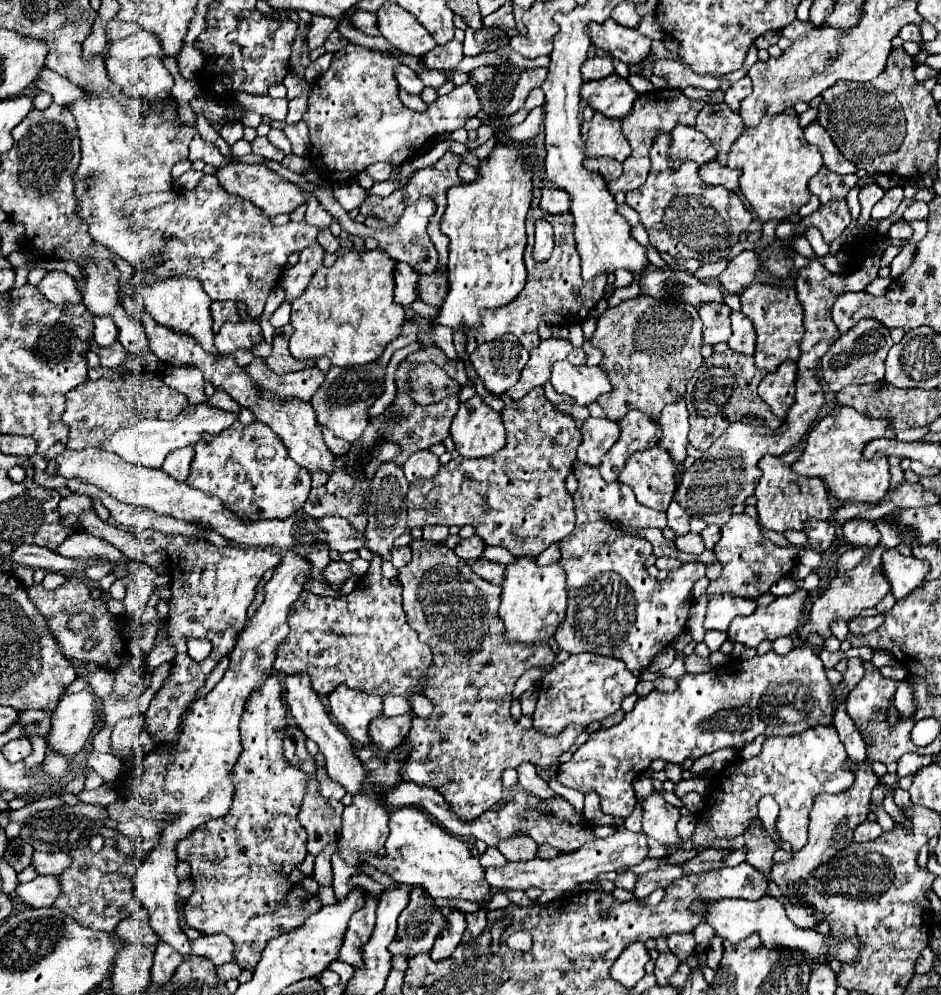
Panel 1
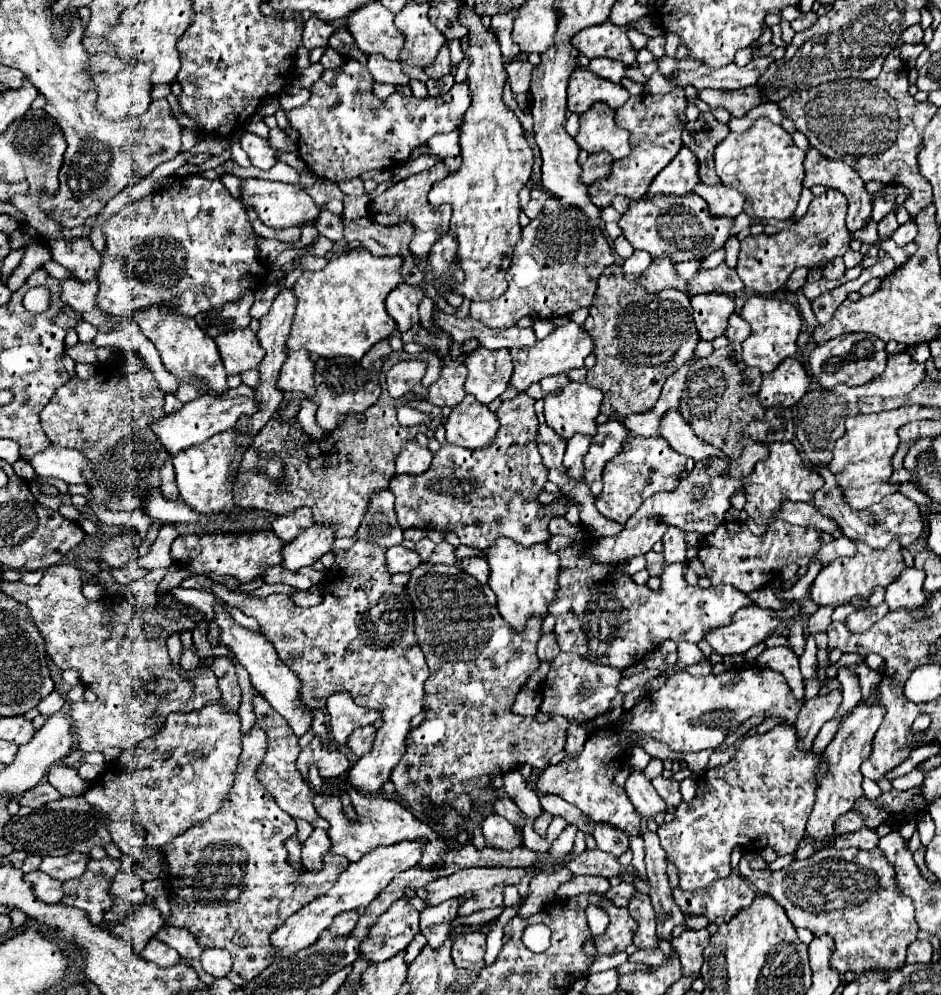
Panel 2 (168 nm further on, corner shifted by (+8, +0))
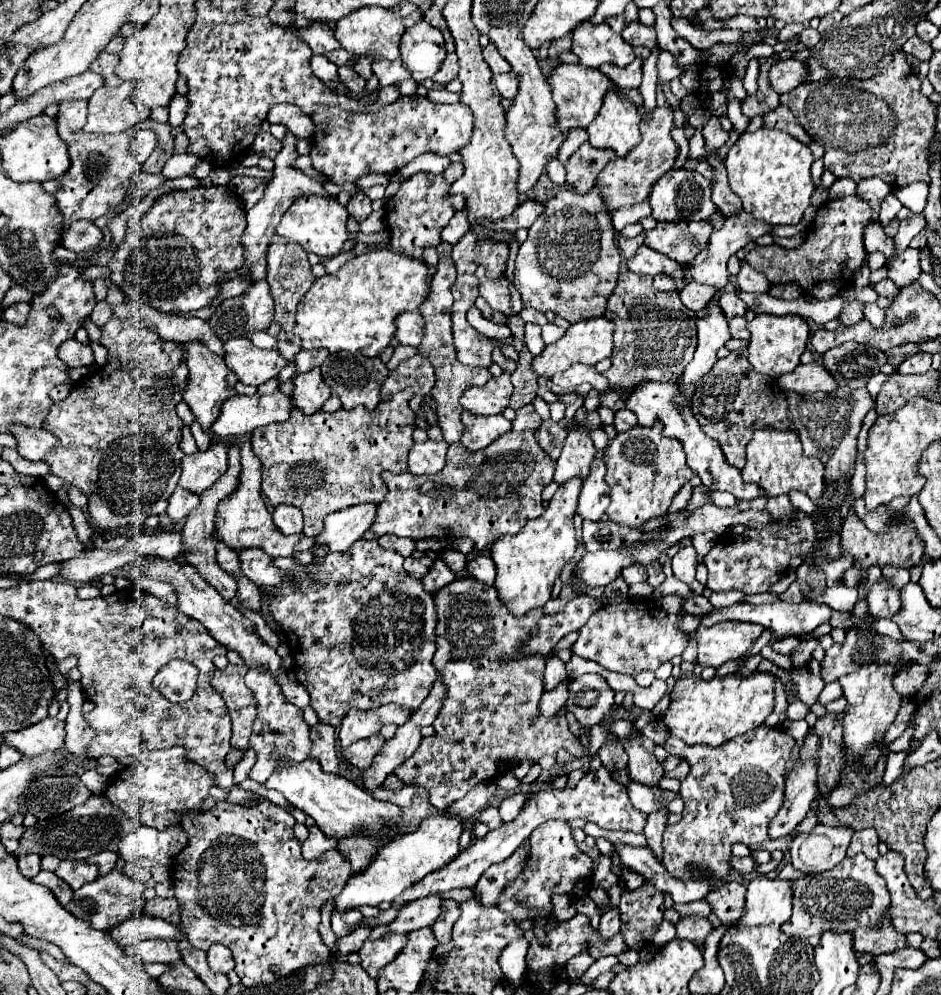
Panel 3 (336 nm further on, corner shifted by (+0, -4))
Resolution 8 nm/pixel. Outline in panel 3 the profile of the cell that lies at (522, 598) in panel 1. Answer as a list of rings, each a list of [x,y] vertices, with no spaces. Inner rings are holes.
[[[569,479],[563,483],[549,507],[539,519],[529,521],[523,531],[517,535],[503,535],[491,547],[491,559],[497,565],[497,579],[493,587],[499,593],[499,599],[505,607],[511,607],[511,613],[523,617],[535,607],[543,607],[551,599],[553,583],[557,581],[561,569],[573,559],[577,547],[577,533],[573,527],[573,517],[577,513],[577,499],[581,491],[581,479]]]

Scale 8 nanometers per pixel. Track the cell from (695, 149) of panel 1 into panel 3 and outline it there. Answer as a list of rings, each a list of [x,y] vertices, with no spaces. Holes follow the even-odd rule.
[[[675,169],[667,175],[663,175],[663,179],[659,179],[659,183],[655,183],[651,197],[649,197],[651,209],[653,209],[653,219],[657,221],[703,221],[707,219],[707,215],[715,213],[715,203],[711,201],[711,183],[697,171],[689,171],[689,169]]]

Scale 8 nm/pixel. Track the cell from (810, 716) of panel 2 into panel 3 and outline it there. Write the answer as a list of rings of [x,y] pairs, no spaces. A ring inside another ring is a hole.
[[[809,731],[799,751],[799,757],[787,775],[785,803],[769,825],[769,835],[773,839],[789,835],[811,809],[811,801],[817,795],[817,771],[815,771],[817,753],[819,753],[819,739],[815,739],[815,733]]]

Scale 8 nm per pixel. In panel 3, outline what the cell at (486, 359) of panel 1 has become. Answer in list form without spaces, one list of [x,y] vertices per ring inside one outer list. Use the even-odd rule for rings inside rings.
[[[503,369],[499,377],[491,377],[483,387],[469,387],[459,403],[473,415],[497,415],[509,405],[511,393],[511,373]]]

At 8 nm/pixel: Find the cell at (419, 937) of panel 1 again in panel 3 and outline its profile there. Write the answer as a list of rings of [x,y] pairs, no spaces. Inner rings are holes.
[[[389,933],[383,935],[381,939],[367,939],[359,949],[361,967],[375,979],[377,971],[383,969],[387,963],[391,963],[391,959],[395,959],[395,955],[399,955],[399,951],[403,951],[405,945],[407,935],[399,933]]]

